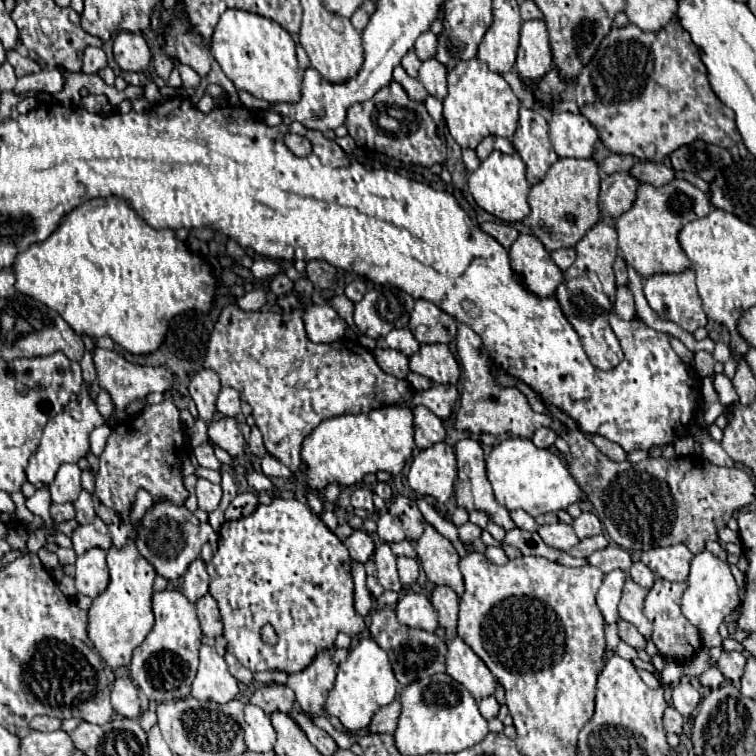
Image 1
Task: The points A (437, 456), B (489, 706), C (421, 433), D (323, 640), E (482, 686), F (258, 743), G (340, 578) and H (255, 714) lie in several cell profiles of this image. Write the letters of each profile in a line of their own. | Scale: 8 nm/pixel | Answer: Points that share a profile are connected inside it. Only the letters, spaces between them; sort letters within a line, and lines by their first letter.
A
B
C
D G
E
F H

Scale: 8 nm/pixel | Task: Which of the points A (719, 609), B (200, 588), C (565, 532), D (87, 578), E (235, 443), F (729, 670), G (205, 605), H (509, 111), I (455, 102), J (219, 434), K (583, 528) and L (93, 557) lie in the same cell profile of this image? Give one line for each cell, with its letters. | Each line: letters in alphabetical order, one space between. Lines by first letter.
A
B
C
D L
E J
F
G
H I
K

